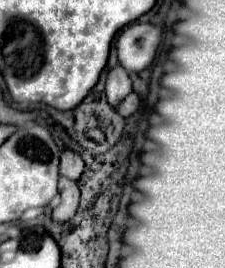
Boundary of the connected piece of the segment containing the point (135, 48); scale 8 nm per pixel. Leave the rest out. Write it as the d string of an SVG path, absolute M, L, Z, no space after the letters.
M135 23L129 25L117 39L117 55L119 63L127 71L143 71L147 69L161 45L163 29L151 23Z

